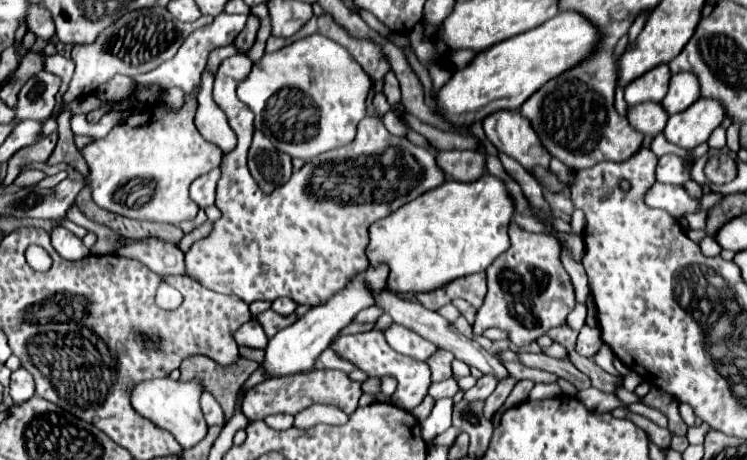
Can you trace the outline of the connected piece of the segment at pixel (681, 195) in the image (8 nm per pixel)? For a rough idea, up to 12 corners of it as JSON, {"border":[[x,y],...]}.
{"border":[[654,183],[644,197],[652,209],[674,219],[710,211],[722,193],[688,195],[682,185]]}

